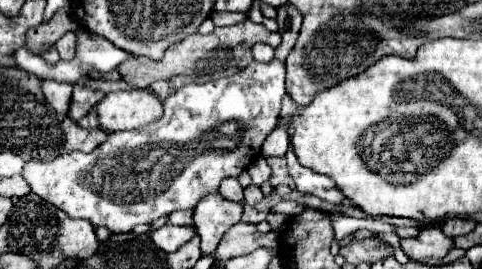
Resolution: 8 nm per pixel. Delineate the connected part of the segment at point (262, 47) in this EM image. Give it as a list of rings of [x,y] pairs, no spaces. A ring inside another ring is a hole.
[[[255,44],[251,52],[253,52],[253,58],[261,62],[269,62],[273,58],[273,48],[269,44]]]

